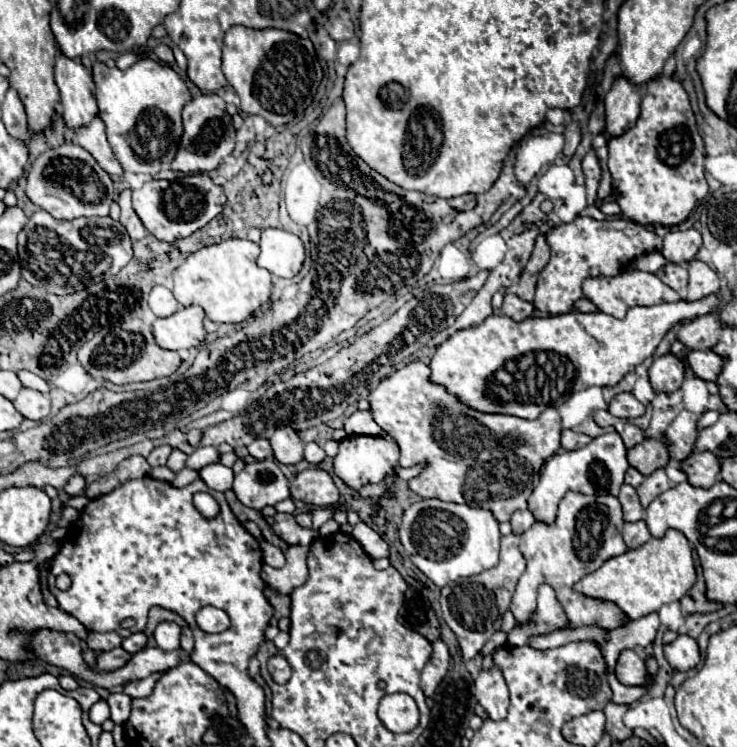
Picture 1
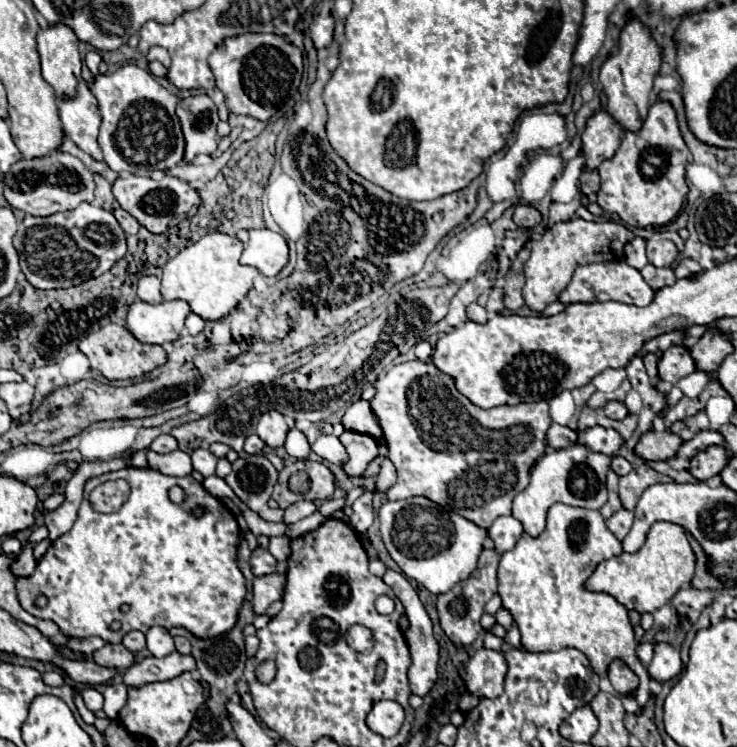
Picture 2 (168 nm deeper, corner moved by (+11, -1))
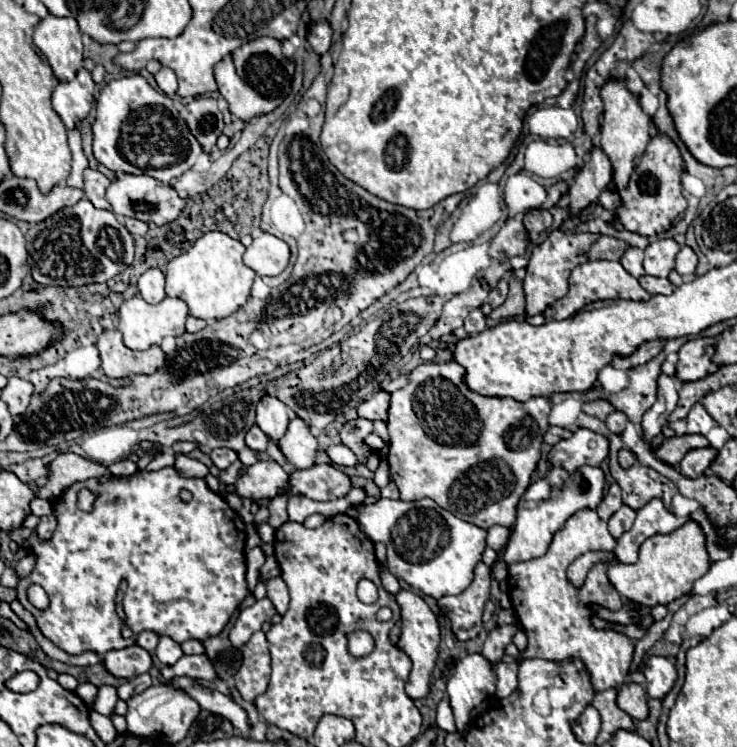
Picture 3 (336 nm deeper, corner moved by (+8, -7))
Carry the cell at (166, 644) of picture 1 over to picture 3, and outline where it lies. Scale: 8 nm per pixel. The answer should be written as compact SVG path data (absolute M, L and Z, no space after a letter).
M161 637L155 655L159 657L159 661L161 661L163 665L175 665L185 653L183 653L181 645L175 643L171 637Z

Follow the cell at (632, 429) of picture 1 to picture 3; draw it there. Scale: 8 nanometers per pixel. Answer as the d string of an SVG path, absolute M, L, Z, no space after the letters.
M577 429L571 439L563 439L547 453L551 467L563 467L569 473L583 465L599 467L601 461L609 455L609 443L599 433L589 429Z

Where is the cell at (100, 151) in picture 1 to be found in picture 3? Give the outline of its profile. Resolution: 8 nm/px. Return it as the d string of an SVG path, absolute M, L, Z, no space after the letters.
M79 69L73 81L59 81L53 91L53 109L63 119L65 127L75 127L77 121L83 121L93 105L95 83L87 69Z

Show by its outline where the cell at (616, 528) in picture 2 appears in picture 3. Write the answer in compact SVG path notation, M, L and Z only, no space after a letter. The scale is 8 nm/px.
M621 505L621 509L615 511L615 513L611 515L611 519L607 521L609 533L617 539L617 537L621 537L627 529L631 529L633 521L635 521L635 511L633 511L631 507L627 507L627 505Z

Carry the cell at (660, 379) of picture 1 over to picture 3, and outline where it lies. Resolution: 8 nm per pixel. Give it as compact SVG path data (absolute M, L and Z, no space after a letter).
M715 337L691 339L679 349L677 363L677 379L681 381L699 381L713 371L713 355L715 355Z

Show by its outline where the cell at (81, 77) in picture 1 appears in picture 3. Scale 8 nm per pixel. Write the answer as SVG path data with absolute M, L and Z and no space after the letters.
M47 15L33 33L33 43L47 57L59 81L71 81L83 63L81 29L73 17Z

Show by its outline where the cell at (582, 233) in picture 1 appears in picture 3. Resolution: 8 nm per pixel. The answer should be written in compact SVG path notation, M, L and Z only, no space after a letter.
M559 229L551 231L547 239L537 245L531 253L529 265L527 265L527 277L523 281L525 287L525 297L527 297L527 315L537 315L543 313L549 305L553 305L557 299L567 295L567 279L569 273L575 265L587 261L587 251L593 241L597 241L599 235L593 233L573 233L567 235Z

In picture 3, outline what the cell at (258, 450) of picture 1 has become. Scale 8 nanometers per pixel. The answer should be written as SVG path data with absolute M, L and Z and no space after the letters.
M253 425L253 427L247 431L245 443L247 443L251 449L255 449L255 451L265 451L265 449L267 449L267 443L269 443L269 437L267 437L257 425Z

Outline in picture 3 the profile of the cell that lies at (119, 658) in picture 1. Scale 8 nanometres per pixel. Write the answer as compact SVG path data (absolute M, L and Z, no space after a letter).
M139 645L133 647L125 647L119 651L109 651L103 659L103 665L107 667L107 671L115 677L137 677L141 673L147 673L153 665L149 651L145 651Z

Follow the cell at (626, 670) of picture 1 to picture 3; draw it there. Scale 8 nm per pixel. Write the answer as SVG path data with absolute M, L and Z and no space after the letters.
M625 683L625 685L621 685L621 689L617 693L617 705L625 713L629 713L633 719L637 719L637 721L647 719L647 715L649 715L647 693L637 683Z

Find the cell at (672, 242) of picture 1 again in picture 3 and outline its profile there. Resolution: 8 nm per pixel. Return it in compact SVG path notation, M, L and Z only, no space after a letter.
M659 239L647 245L643 267L653 277L667 277L675 267L675 255L679 253L679 245L673 239Z

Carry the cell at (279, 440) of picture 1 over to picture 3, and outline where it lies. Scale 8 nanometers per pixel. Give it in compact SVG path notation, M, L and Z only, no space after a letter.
M263 395L257 405L257 425L267 433L271 441L279 441L287 431L287 405L275 395Z

